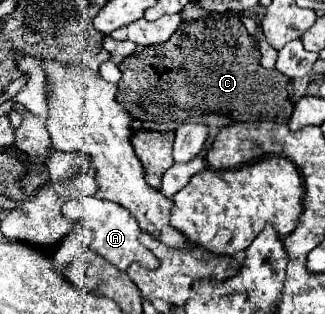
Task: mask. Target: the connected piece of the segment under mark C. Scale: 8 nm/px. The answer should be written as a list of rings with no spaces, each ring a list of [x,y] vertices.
[[[202,16],[202,18],[198,18],[198,20],[182,22],[180,28],[172,34],[172,38],[170,38],[168,42],[158,44],[158,46],[144,48],[142,52],[124,58],[124,60],[118,64],[118,68],[122,70],[122,78],[120,78],[120,82],[118,82],[116,100],[120,102],[120,106],[122,106],[132,118],[142,120],[142,122],[144,122],[144,120],[154,120],[154,122],[168,124],[168,118],[184,118],[184,120],[188,120],[188,118],[192,118],[192,116],[202,116],[202,114],[224,114],[224,116],[228,116],[228,118],[232,118],[232,120],[238,120],[238,122],[242,122],[242,120],[272,120],[272,122],[282,122],[282,124],[286,124],[288,118],[290,118],[290,114],[292,114],[292,108],[294,108],[294,104],[288,100],[288,90],[286,90],[290,78],[288,78],[286,74],[280,74],[278,70],[266,70],[266,68],[260,64],[260,50],[258,50],[256,38],[252,38],[252,36],[246,32],[246,28],[244,28],[244,24],[240,22],[238,16],[212,16],[212,18],[210,18],[210,16]]]

